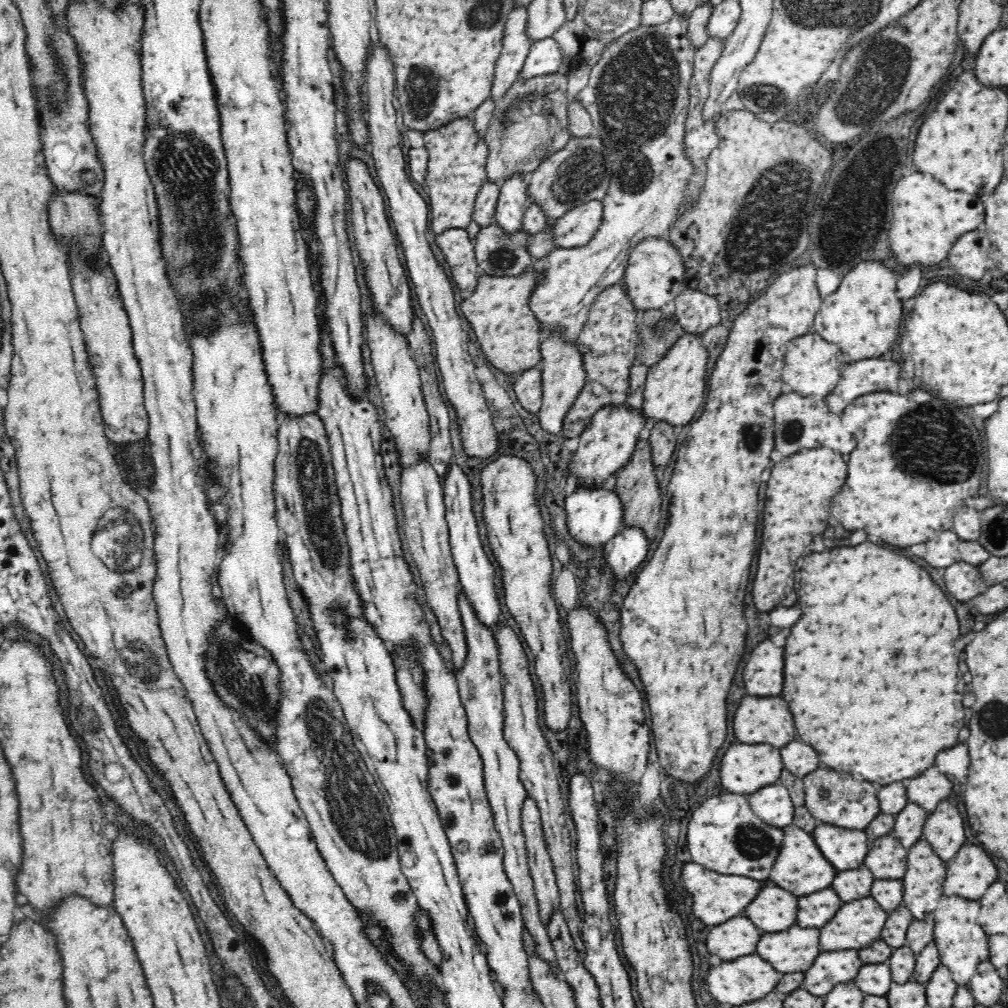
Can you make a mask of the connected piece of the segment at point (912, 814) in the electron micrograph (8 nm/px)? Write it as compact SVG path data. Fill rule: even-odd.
M916 803L906 804L906 808L896 816L896 824L894 824L894 837L900 840L900 844L904 848L912 846L918 842L922 836L922 826L924 826L928 811L924 810Z

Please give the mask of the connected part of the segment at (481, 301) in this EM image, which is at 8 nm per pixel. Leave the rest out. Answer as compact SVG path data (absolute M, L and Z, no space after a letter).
M527 270L524 276L482 276L476 280L474 292L460 303L462 316L474 331L482 357L504 374L524 372L540 363L540 346L544 337L540 323L528 307L528 298L536 286L536 277Z

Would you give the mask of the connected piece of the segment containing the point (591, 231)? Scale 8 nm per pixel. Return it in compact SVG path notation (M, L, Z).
M594 200L594 202L574 207L573 210L566 212L562 217L554 219L552 222L548 220L548 228L546 230L549 230L549 234L553 237L554 249L575 249L588 243L602 223L602 216L602 202L601 200Z

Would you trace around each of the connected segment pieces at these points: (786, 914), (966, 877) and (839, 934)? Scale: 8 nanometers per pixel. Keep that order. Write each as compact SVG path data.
M769 878L766 880L764 890L758 892L741 915L750 919L763 933L780 932L795 922L796 898L780 886L774 886Z
M962 846L954 860L948 862L948 874L943 882L943 896L960 896L978 900L996 880L996 866L990 856L978 846Z
M871 896L844 904L830 922L818 929L820 952L860 950L870 946L879 940L886 918L887 912Z

